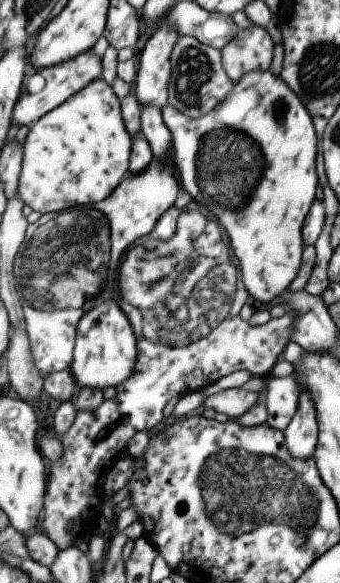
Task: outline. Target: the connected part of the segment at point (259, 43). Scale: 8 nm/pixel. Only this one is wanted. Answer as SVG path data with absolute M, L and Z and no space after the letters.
M259 26L240 30L221 50L222 64L234 82L249 72L267 72L273 59L274 43Z

